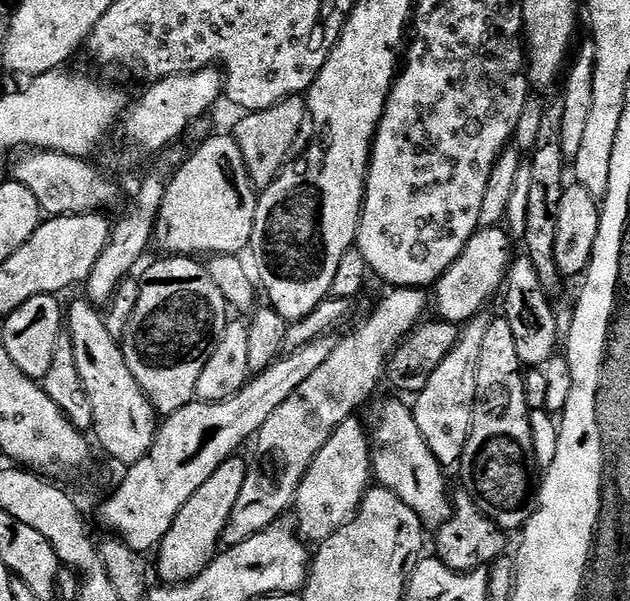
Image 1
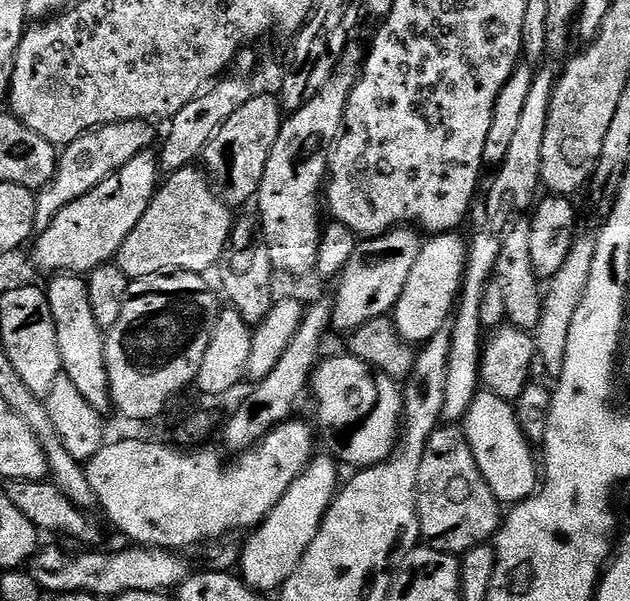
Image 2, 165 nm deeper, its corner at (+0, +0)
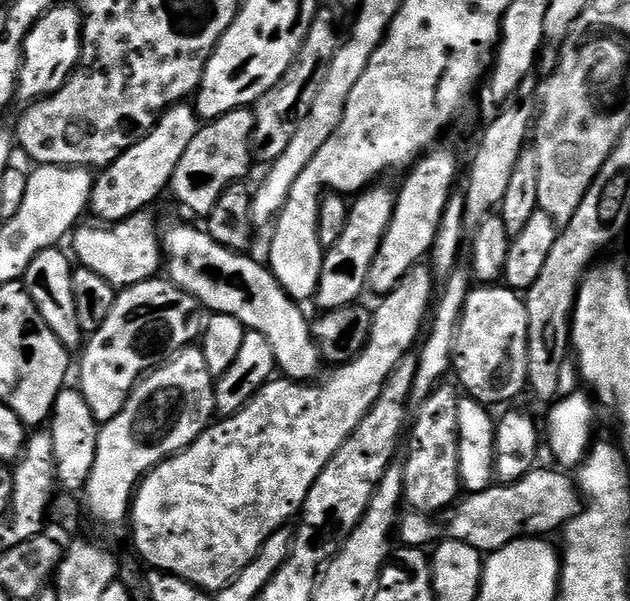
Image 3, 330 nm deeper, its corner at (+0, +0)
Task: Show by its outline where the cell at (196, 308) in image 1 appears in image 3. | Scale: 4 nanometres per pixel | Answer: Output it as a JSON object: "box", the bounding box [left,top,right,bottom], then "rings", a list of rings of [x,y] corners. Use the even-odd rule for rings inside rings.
{"box":[78,278,202,426],"rings":[[[167,278],[135,284],[117,295],[106,322],[87,337],[79,353],[78,391],[86,398],[86,406],[90,406],[97,424],[103,426],[120,413],[141,376],[160,367],[183,348],[197,343],[202,332],[200,312],[200,301]]]}

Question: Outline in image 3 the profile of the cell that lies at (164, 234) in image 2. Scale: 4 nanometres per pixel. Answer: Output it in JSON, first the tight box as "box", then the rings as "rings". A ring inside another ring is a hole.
{"box":[71,211,162,290],"rings":[[[151,211],[135,212],[130,218],[125,220],[117,220],[111,226],[97,226],[95,223],[81,223],[79,227],[71,233],[72,248],[71,255],[74,257],[75,263],[82,268],[94,270],[94,274],[98,274],[102,278],[106,278],[106,282],[110,282],[113,288],[123,290],[141,284],[147,280],[153,279],[157,275],[156,272],[162,268],[162,236],[156,232],[156,220],[152,217]]]}

